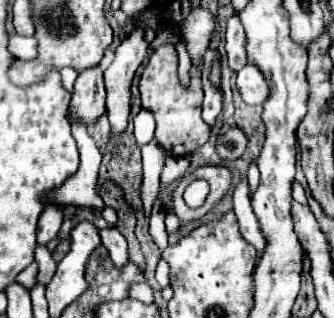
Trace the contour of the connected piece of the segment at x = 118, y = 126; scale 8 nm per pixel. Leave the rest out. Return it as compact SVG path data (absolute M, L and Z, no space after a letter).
M136 27L130 37L122 41L116 49L114 61L104 69L106 85L106 115L110 121L110 135L122 137L128 127L130 117L130 85L136 75L136 69L144 61L148 43L144 41L144 29Z

